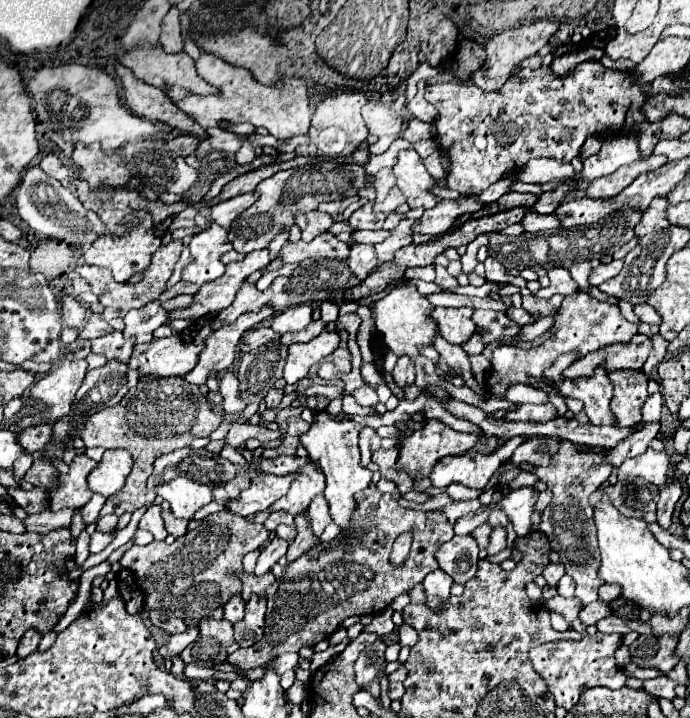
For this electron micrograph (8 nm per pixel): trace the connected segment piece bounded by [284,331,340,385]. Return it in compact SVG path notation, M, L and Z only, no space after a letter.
M320 333L318 337L314 337L308 343L298 343L298 345L290 345L288 347L288 359L286 359L286 367L284 367L284 379L288 385L298 383L302 377L306 377L308 369L322 361L324 357L328 357L336 347L338 347L338 333Z

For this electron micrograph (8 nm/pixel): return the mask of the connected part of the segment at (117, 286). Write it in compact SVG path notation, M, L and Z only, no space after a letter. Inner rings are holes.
M170 241L168 245L162 245L154 255L152 255L152 263L150 267L144 271L144 279L136 285L126 285L126 283L116 283L112 279L112 275L106 271L106 269L100 269L100 267L90 267L90 265L78 265L76 271L90 283L90 289L92 293L98 295L100 303L104 305L104 313L102 317L106 321L114 319L114 317L124 317L130 309L140 309L144 307L146 303L154 301L162 291L166 291L166 281L168 277L172 275L172 269L180 257L180 251L182 251L182 241Z

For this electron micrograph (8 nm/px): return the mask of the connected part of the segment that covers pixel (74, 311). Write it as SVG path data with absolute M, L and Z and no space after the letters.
M64 297L62 299L62 317L64 317L64 323L68 327L76 327L80 329L86 321L86 309L82 303L78 303L76 299L72 297Z

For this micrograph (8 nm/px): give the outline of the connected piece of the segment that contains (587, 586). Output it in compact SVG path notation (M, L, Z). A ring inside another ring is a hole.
M560 441L560 449L552 463L534 471L538 479L544 481L554 493L552 503L542 511L538 529L548 537L550 547L560 555L566 573L576 581L576 597L582 605L598 601L598 587L604 585L604 581L598 577L600 551L596 547L596 523L592 521L594 509L588 505L588 497L608 479L610 471L612 467L604 461L604 453L580 451L570 441Z

